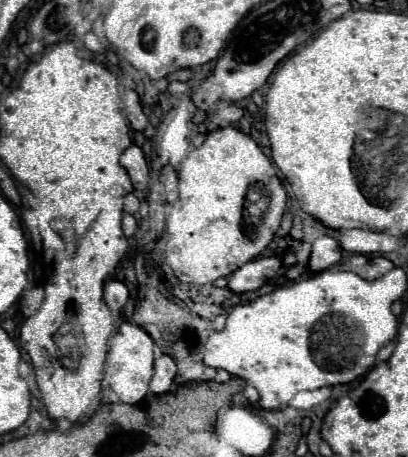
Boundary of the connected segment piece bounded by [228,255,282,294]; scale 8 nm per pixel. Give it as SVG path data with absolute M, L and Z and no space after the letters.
M282 255L264 257L260 260L254 260L254 262L248 262L230 276L228 290L236 292L236 294L258 290L264 282L273 279L281 267Z

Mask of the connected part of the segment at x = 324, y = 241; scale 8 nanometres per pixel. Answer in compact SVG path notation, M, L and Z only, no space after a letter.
M320 236L312 242L312 248L310 248L310 254L306 258L306 268L308 272L312 274L318 274L318 272L324 272L332 266L336 266L340 262L340 246L334 238L330 236Z

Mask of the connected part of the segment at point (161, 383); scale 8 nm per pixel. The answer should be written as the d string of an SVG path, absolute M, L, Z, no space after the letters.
M166 354L158 356L154 362L154 376L150 380L150 390L154 394L168 392L174 382L174 376L176 376L176 362Z

